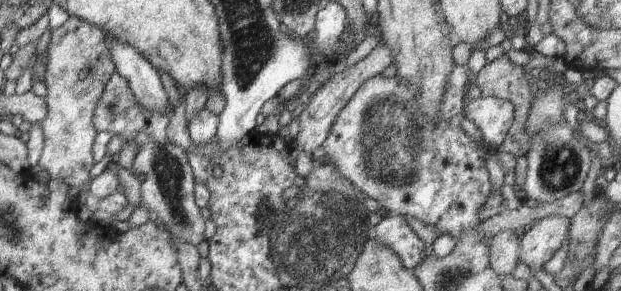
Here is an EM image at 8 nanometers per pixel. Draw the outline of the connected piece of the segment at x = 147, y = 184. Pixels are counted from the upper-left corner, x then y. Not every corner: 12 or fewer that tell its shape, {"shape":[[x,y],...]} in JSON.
{"shape":[[139,147],[145,208],[195,248],[207,240],[183,147]]}

